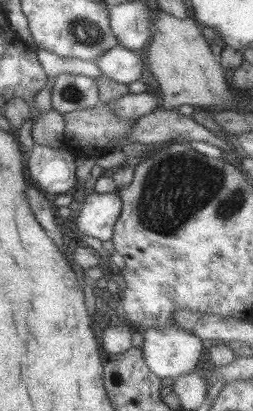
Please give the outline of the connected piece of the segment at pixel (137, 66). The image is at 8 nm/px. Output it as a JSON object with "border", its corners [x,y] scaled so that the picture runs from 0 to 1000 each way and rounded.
{"border":[[[486,109],[431,119],[407,136],[383,139],[375,153],[411,185],[474,202],[530,202],[569,178],[569,144],[549,124],[522,124]]]}

